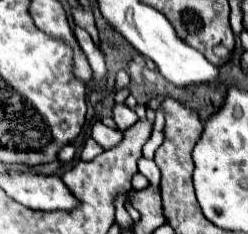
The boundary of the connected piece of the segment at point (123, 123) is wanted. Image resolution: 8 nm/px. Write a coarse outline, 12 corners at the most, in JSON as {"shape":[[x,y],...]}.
{"shape":[[127,105],[113,107],[113,119],[121,131],[137,121],[137,113]]}

